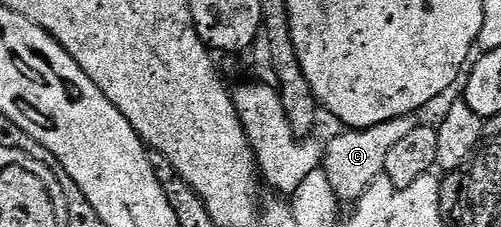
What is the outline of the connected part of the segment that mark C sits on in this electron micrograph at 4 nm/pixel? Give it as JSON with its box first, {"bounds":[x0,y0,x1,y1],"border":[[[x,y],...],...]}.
{"bounds":[322,67,470,202],"border":[[[465,67],[457,74],[457,80],[448,85],[439,96],[432,97],[432,100],[428,101],[426,106],[410,111],[404,117],[370,126],[366,130],[343,130],[334,140],[330,141],[324,155],[322,170],[328,177],[329,185],[339,202],[357,202],[375,180],[383,176],[386,157],[392,147],[397,145],[411,131],[426,126],[439,128],[446,120],[452,106],[465,96],[470,76],[469,68]]]}

